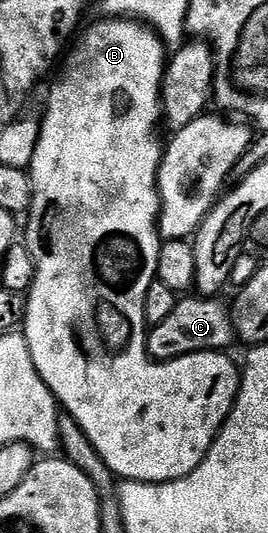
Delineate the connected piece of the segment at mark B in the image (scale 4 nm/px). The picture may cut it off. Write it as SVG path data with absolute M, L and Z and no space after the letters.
M99 18L96 24L85 28L74 37L73 43L62 57L63 73L47 96L47 109L44 110L43 116L41 115L39 137L29 165L31 206L25 216L25 221L27 220L25 243L35 263L35 277L25 296L25 315L21 320L21 331L27 340L29 354L33 356L33 366L37 366L37 374L41 374L45 386L54 394L60 409L73 417L77 426L81 426L81 430L87 435L89 442L105 462L105 466L109 466L109 470L123 480L164 484L170 480L185 478L193 470L197 470L199 463L207 456L228 414L231 413L231 407L235 405L241 372L237 364L223 352L194 352L176 360L158 362L152 362L147 355L147 341L141 338L141 332L139 336L140 321L138 319L135 321L131 317L131 296L142 298L145 290L149 290L152 280L155 279L157 254L161 243L157 229L159 217L157 183L164 145L161 140L159 144L158 138L155 137L155 123L160 123L161 120L165 44L146 24L130 18Z

